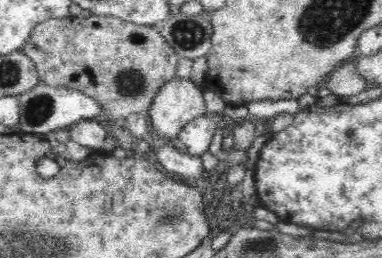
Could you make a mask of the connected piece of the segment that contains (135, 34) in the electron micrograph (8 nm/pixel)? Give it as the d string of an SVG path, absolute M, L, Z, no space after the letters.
M110 16L67 17L51 19L35 25L26 44L20 49L35 64L40 81L50 86L78 89L95 98L102 106L102 115L109 119L126 118L131 113L140 113L151 107L156 93L167 80L175 77L180 55L161 35L160 24L137 25Z

